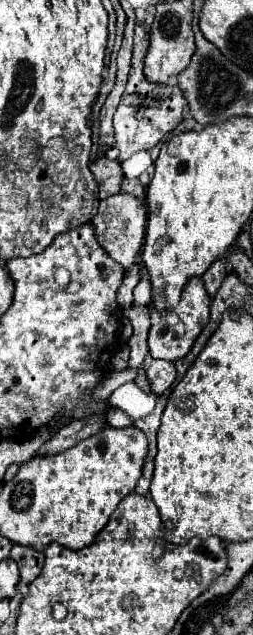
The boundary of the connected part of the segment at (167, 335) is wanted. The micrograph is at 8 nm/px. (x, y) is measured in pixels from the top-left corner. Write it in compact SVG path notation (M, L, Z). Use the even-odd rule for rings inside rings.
M192 279L186 289L182 291L182 301L176 309L172 309L170 313L164 313L152 327L148 333L148 347L150 347L150 355L154 359L164 359L164 361L178 361L182 359L194 345L196 337L200 335L200 331L204 329L204 325L210 319L210 297L204 291L204 285L200 279ZM174 315L178 317L178 323L174 323Z

